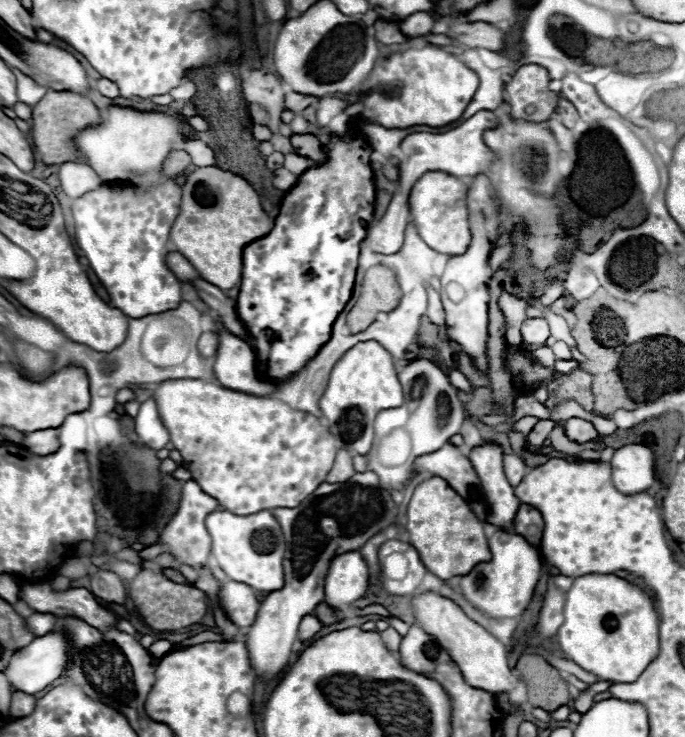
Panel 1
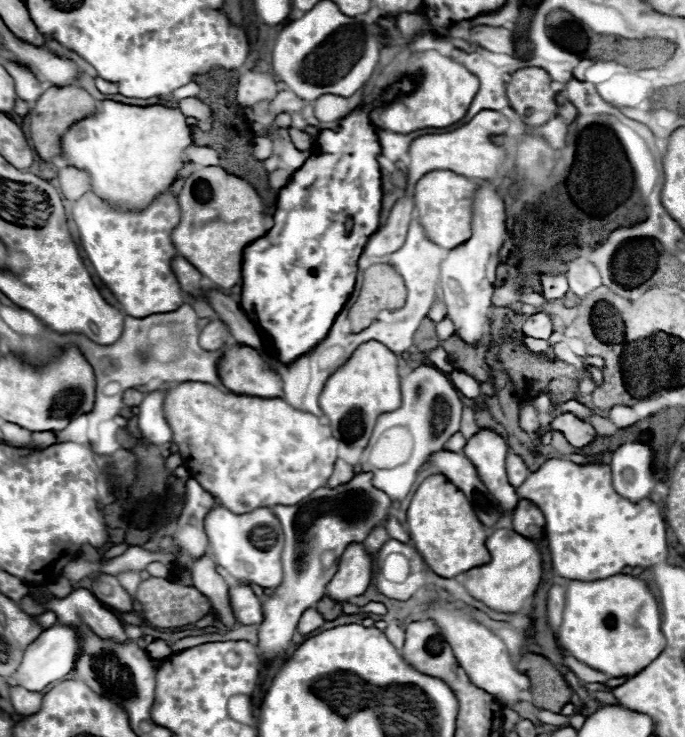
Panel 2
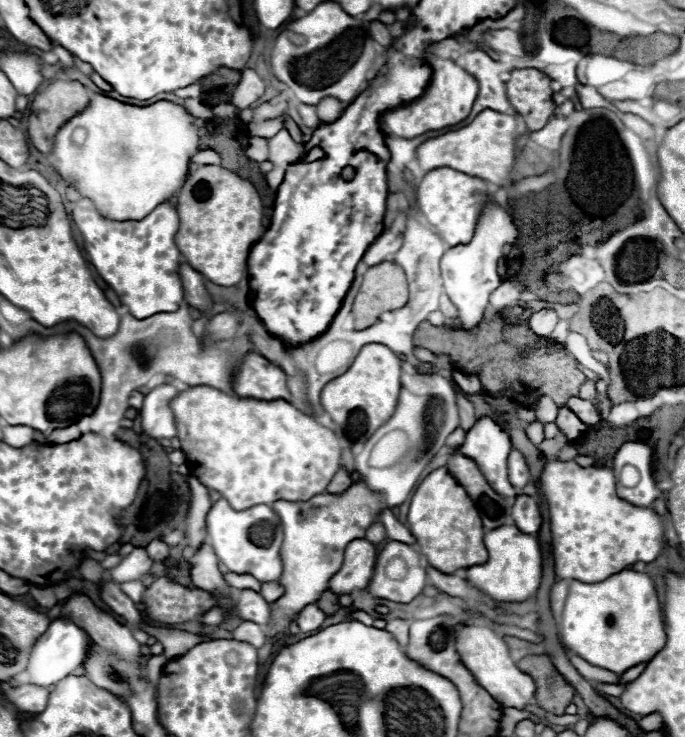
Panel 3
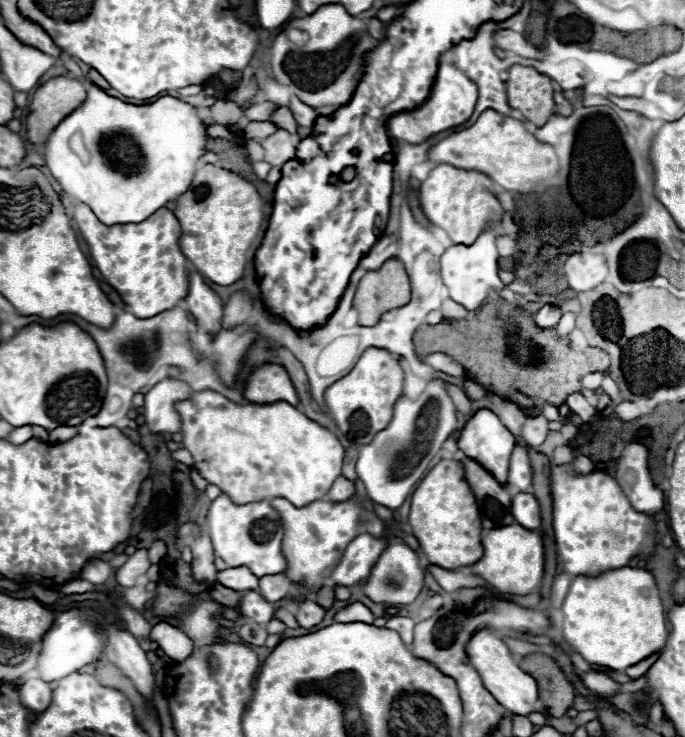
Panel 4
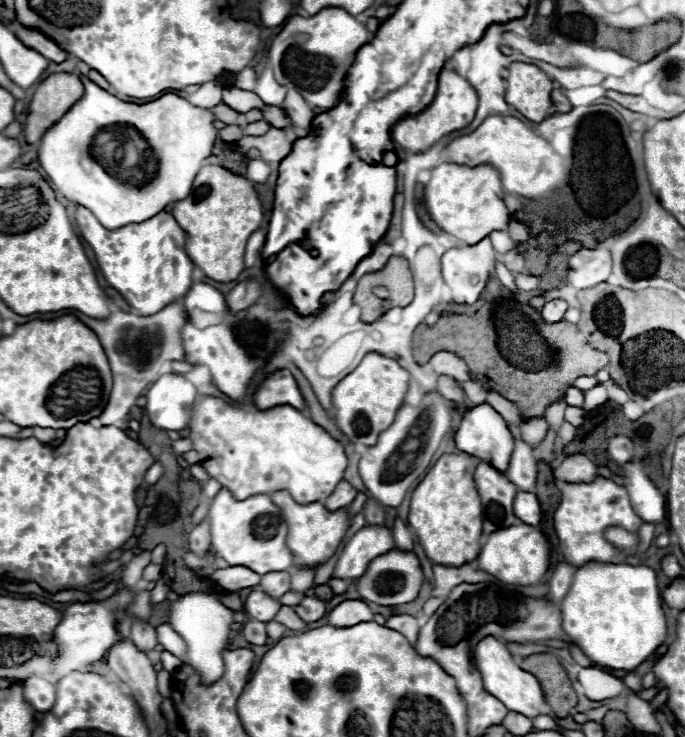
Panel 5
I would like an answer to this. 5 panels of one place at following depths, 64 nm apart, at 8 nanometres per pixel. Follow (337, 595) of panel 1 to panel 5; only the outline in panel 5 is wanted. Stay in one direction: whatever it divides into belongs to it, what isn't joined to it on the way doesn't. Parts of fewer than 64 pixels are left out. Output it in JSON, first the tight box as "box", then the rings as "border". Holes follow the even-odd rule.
{"box":[332,526,394,580],"border":[[[364,526],[346,542],[332,576],[342,580],[358,580],[366,572],[370,560],[380,554],[386,554],[392,548],[394,538],[388,528]]]}

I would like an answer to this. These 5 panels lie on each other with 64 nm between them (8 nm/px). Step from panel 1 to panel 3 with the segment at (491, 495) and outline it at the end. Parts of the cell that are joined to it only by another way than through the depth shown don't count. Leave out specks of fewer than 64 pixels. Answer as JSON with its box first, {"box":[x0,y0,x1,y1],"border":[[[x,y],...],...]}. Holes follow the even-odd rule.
{"box":[460,418,514,498],"border":[[[490,418],[478,420],[466,434],[460,452],[470,456],[480,468],[480,472],[490,480],[490,486],[506,498],[514,498],[514,486],[508,482],[508,454],[512,450],[510,436]]]}

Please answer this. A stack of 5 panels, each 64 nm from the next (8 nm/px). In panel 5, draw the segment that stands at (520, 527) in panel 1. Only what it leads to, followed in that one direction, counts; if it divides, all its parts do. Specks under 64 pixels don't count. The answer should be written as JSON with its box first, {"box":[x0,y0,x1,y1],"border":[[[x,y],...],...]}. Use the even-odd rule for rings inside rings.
{"box":[514,492,542,526],"border":[[[518,492],[514,496],[514,516],[518,516],[528,526],[538,526],[542,520],[542,508],[536,494]]]}

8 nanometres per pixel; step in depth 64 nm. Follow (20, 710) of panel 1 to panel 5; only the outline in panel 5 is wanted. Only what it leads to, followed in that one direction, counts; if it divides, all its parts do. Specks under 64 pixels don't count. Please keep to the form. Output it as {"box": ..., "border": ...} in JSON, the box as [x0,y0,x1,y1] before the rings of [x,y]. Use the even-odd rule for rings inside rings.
{"box":[24,678,56,712],"border":[[[30,678],[24,682],[24,700],[38,712],[46,712],[54,706],[56,686],[44,678]]]}

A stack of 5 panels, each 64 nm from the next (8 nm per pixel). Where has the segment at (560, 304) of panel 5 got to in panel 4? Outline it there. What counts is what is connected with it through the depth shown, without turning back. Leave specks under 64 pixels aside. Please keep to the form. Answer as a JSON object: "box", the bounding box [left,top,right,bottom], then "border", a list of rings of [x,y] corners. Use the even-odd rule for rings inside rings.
{"box":[534,304,562,330],"border":[[[546,304],[544,308],[540,308],[540,310],[534,314],[534,322],[538,324],[538,328],[544,328],[544,330],[554,328],[560,318],[562,318],[560,308],[558,308],[558,306],[550,306],[550,304]]]}

